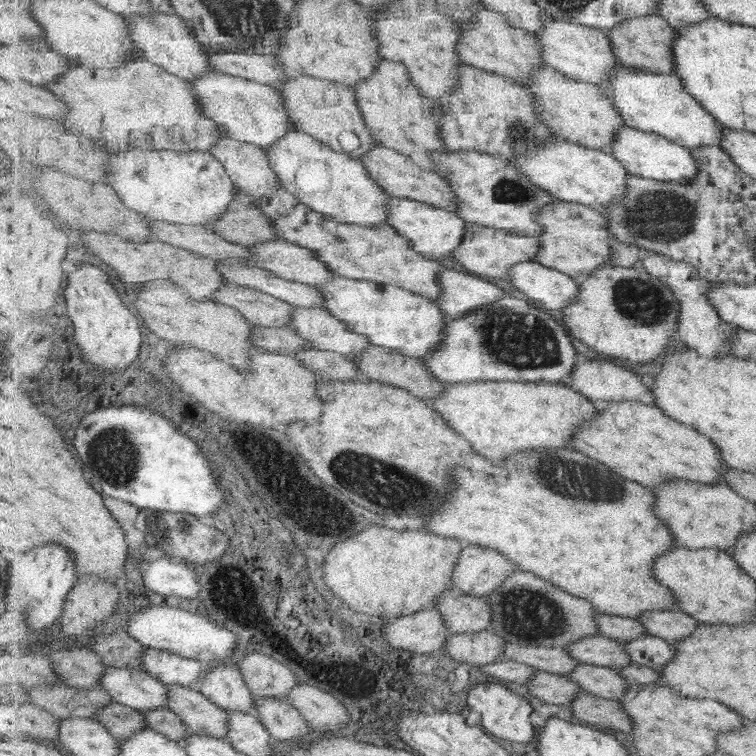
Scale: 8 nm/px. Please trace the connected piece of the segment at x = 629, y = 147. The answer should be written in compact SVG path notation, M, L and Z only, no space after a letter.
M624 125L608 150L626 167L632 176L688 184L699 174L692 149L661 134L634 129Z

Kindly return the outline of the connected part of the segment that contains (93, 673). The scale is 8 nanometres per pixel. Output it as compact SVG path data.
M66 648L61 649L61 664L53 664L55 672L59 674L60 679L73 684L73 686L101 686L102 676L109 666L103 665L101 655L93 650L86 648Z

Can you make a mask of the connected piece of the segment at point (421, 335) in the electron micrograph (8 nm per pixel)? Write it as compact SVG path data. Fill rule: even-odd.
M341 276L321 283L318 288L326 298L325 308L344 320L349 330L367 335L373 345L387 346L401 351L403 355L424 358L433 354L446 338L448 318L434 299L400 286Z

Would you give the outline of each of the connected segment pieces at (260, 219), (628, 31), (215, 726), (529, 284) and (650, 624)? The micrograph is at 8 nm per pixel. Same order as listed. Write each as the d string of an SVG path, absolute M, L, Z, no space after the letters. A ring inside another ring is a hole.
M237 197L229 204L227 212L214 222L213 229L229 242L255 246L260 242L280 238L271 217L263 209L255 207L248 197Z
M658 15L631 18L613 27L608 35L621 65L648 70L653 74L676 74L674 46L680 32L665 18Z
M179 684L171 685L168 690L167 708L176 712L181 717L181 720L187 724L191 732L228 740L228 711L209 700L201 690L196 692L193 688Z
M537 261L521 262L511 269L510 280L533 302L562 311L579 294L580 280Z
M648 610L639 616L639 620L648 628L649 634L658 636L671 644L687 639L687 636L696 632L701 623L683 610L672 612Z

